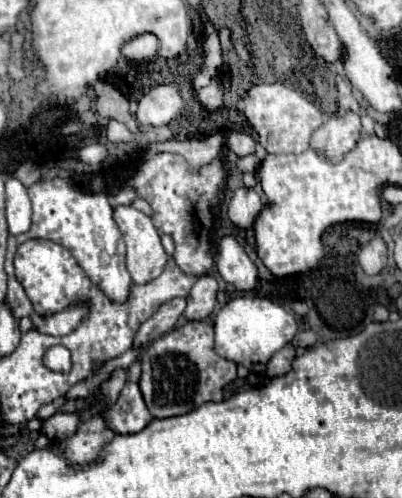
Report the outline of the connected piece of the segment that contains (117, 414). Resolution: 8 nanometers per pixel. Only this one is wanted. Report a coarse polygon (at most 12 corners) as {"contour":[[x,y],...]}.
{"contour":[[126,383],[104,409],[114,433],[138,433],[152,421],[138,385]]}

